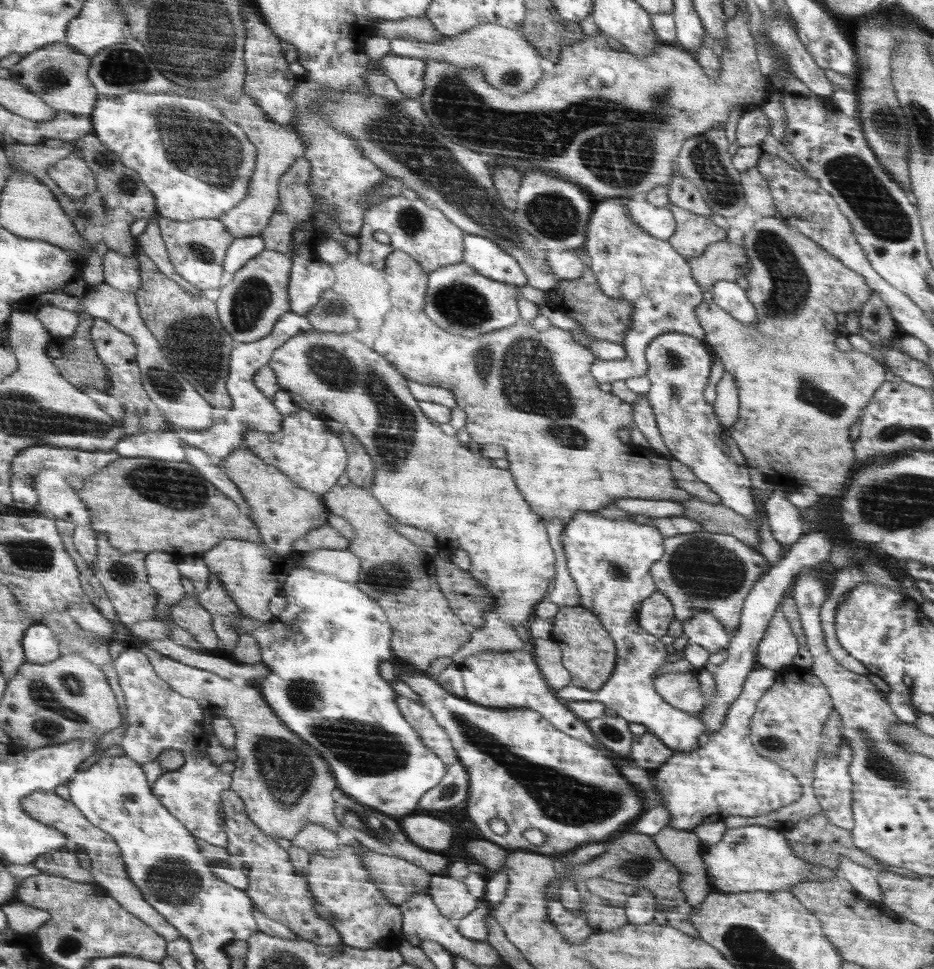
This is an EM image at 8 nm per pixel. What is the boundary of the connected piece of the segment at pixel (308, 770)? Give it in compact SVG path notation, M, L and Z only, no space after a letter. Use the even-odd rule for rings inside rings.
M140 648L158 673L174 690L198 699L208 707L219 708L235 727L235 769L231 789L243 799L248 818L272 838L292 840L308 824L321 824L339 833L341 824L335 817L335 794L338 783L330 764L290 730L283 719L276 718L263 693L248 686L239 687L219 674L195 668L151 648Z

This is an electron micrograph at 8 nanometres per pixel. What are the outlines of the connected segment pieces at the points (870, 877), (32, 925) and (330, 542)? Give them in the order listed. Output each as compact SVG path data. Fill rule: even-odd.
M843 858L843 864L840 865L840 872L843 879L850 883L855 891L868 900L876 901L882 904L882 891L878 886L876 870L868 870L866 866L860 866L852 859Z
M19 900L4 905L3 909L8 915L9 927L18 934L38 935L40 927L51 917L50 911L28 906Z
M328 524L306 533L292 545L292 551L297 553L311 552L321 548L331 548L332 550L344 550L348 548L350 542L346 537L338 533Z

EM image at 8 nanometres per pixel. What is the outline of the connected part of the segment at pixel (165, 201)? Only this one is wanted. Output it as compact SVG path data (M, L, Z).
M133 92L120 96L102 96L95 113L95 133L121 161L137 170L157 198L161 217L190 222L221 219L231 212L251 190L252 176L258 164L258 151L244 131L225 112L212 103L180 94Z

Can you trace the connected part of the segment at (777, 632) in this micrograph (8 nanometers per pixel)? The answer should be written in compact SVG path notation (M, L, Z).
M780 608L775 610L757 646L759 666L778 672L793 664L799 654L799 641Z

